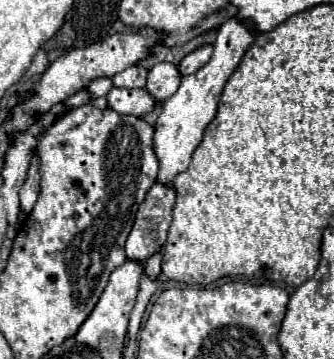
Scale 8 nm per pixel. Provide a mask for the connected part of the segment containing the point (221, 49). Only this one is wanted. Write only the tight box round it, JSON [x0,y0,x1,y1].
[153,17,255,187]

